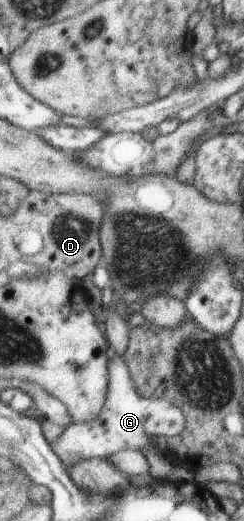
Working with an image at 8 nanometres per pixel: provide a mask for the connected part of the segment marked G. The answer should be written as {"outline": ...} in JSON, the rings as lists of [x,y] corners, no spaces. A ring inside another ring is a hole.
{"outline":[[[112,354],[109,371],[109,393],[102,414],[90,422],[71,423],[62,438],[53,444],[67,467],[94,457],[117,457],[118,453],[130,449],[145,453],[152,446],[155,447],[155,437],[168,440],[187,432],[188,419],[178,405],[164,399],[146,399],[138,392],[123,355]]]}

